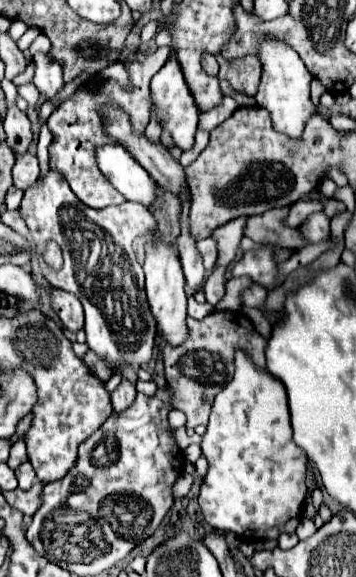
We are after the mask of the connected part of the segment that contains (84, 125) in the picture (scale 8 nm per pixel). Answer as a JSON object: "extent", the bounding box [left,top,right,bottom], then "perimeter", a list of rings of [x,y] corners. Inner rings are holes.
{"extent":[47,46,171,208],"perimeter":[[[169,46],[157,48],[153,54],[145,56],[141,52],[131,54],[123,66],[129,74],[129,86],[125,88],[121,86],[117,80],[109,78],[109,80],[101,80],[97,82],[93,88],[79,88],[71,98],[67,98],[49,118],[47,128],[53,134],[53,142],[49,146],[49,160],[51,166],[63,174],[63,178],[69,182],[71,190],[75,192],[75,196],[89,208],[105,208],[111,204],[121,204],[125,202],[125,198],[113,188],[113,184],[103,176],[103,172],[97,166],[97,146],[105,146],[105,144],[117,144],[115,138],[111,138],[105,130],[107,130],[107,118],[105,118],[105,108],[119,108],[121,112],[127,114],[131,128],[135,132],[143,132],[149,124],[151,118],[151,94],[149,94],[149,82],[153,78],[153,74],[157,74],[163,64],[167,62],[171,54]]]}

